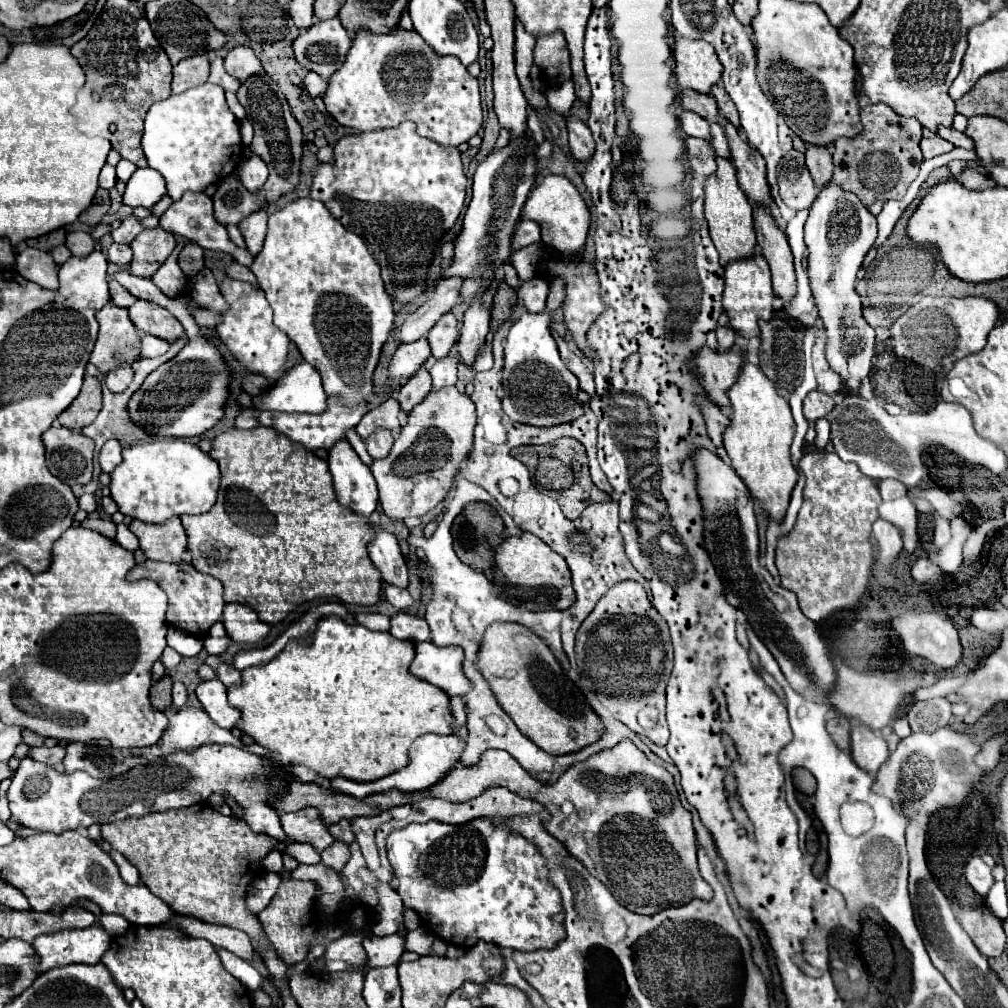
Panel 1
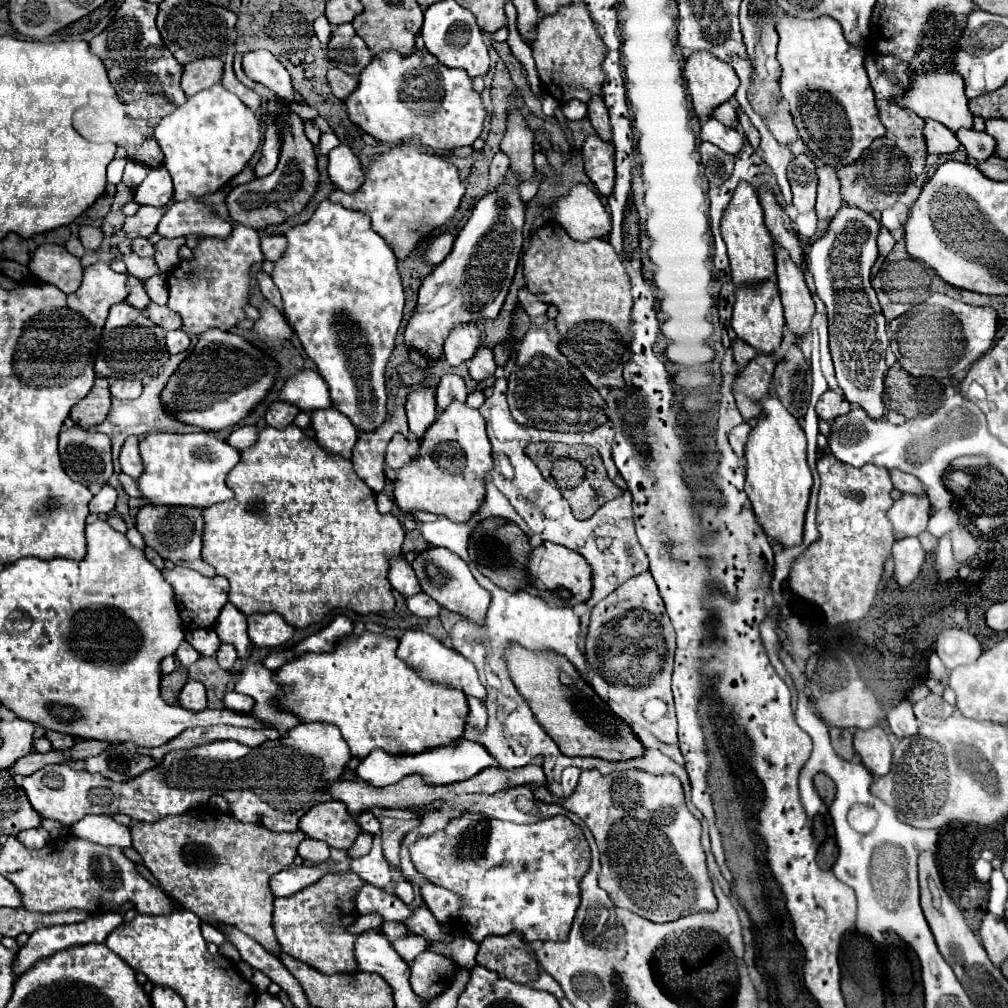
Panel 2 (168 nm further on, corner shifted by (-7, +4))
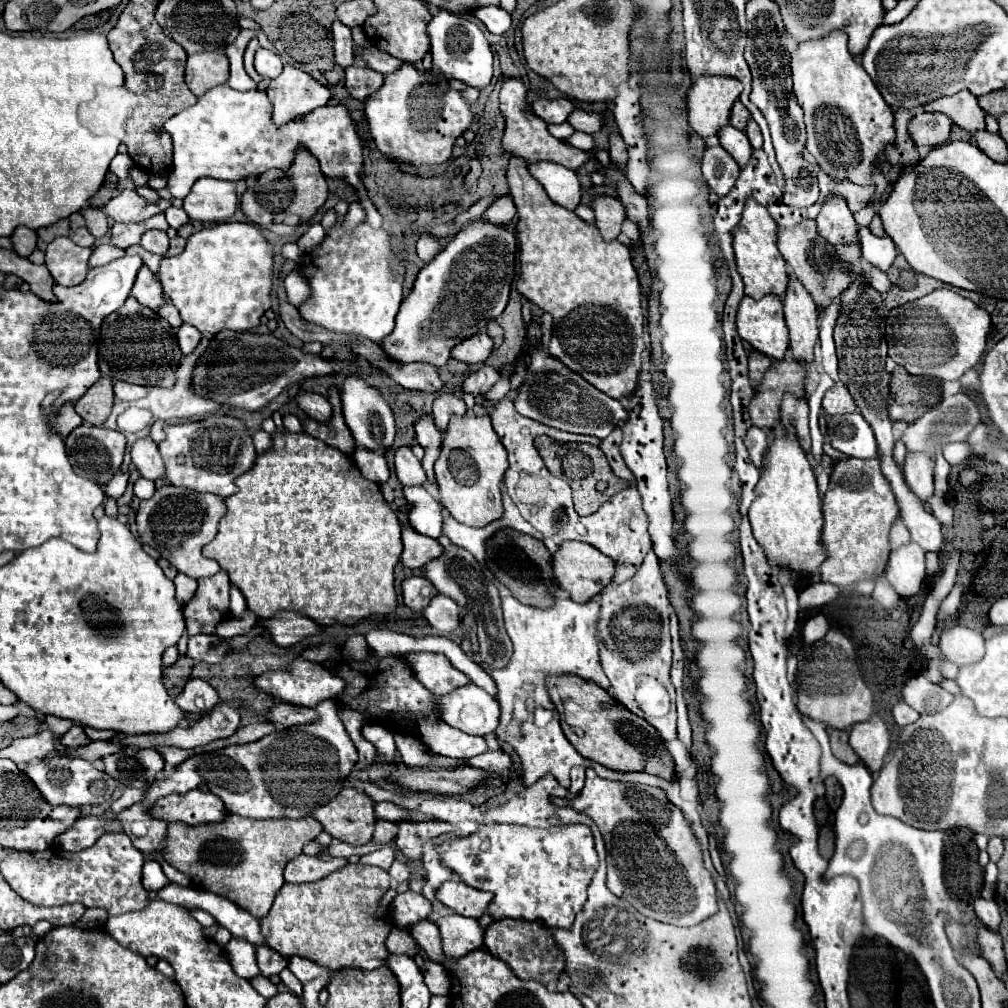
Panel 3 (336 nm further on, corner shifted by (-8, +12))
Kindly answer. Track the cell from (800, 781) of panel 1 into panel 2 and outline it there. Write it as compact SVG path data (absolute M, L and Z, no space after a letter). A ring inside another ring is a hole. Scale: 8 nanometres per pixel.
M817 774L817 776L813 778L813 784L815 784L815 790L819 792L819 796L823 798L823 802L829 806L829 804L833 802L833 792L835 792L833 782L831 782L825 774Z

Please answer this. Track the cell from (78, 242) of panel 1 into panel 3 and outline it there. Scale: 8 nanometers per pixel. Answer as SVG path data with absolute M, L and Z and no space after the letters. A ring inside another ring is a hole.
M86 208L82 214L86 218L86 228L92 236L102 238L108 234L108 218L100 208Z

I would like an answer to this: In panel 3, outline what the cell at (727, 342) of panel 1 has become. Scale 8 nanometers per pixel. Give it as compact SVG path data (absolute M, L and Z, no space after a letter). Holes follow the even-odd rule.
M752 352L750 358L748 358L748 366L750 366L750 378L752 378L756 384L760 384L762 378L764 378L764 374L766 374L766 370L772 366L772 360L766 358L766 356L760 354L760 352Z

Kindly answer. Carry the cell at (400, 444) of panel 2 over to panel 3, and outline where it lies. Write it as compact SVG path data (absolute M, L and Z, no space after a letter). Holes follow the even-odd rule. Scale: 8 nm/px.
M398 448L394 464L396 464L396 476L402 486L422 486L426 482L422 464L412 454L410 448Z

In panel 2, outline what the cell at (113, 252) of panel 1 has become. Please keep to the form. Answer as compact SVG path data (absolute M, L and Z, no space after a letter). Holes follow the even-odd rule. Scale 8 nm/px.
M135 238L131 244L131 250L137 256L153 256L153 244L147 238Z

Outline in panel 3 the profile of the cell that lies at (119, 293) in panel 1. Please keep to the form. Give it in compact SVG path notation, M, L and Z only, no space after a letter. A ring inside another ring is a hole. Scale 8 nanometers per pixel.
M148 266L140 268L136 282L134 282L134 288L132 288L132 296L142 306L148 306L152 310L158 310L166 302L164 292L162 292L162 284L156 280L154 272L150 272Z

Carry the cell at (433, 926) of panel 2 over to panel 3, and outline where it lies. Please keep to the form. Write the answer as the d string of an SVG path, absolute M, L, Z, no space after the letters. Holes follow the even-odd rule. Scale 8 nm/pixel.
M460 914L446 916L436 922L442 934L444 954L452 958L462 958L464 954L484 946L484 928L476 918L464 918Z

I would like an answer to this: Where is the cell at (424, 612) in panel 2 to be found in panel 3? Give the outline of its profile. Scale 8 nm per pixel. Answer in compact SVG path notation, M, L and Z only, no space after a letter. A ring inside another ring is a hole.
M442 594L434 596L434 600L430 600L430 606L426 608L424 616L430 622L430 626L440 632L454 632L460 628L458 604L452 598L442 596Z

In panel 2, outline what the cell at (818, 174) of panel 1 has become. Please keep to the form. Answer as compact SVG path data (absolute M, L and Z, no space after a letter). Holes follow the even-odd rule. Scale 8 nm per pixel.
M821 164L821 166L817 168L817 176L819 176L819 188L817 188L817 216L819 216L819 230L817 230L817 234L815 234L815 240L817 240L817 236L821 234L821 230L825 230L825 224L831 220L833 212L837 212L837 206L843 204L843 198L841 198L841 182L839 182L835 170L833 170L831 166L827 166L827 164Z

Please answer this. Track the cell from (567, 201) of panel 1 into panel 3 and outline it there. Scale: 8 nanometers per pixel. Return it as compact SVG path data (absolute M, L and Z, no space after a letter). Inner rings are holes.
M596 196L592 210L596 212L596 226L606 242L614 240L620 234L620 226L626 220L626 210L618 202L618 198L610 196Z

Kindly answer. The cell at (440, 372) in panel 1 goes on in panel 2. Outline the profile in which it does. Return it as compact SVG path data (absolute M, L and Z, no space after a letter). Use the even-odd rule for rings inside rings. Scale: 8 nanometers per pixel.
M445 374L437 386L437 410L445 410L451 400L461 400L465 402L467 398L467 388L461 376L457 374Z

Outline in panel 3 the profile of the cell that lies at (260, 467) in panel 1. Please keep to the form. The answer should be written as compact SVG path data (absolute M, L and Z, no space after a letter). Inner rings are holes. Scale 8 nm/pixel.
M274 434L274 440L272 440L272 442L274 442L272 450L256 458L256 464L254 464L252 472L246 472L246 474L242 474L238 480L234 480L234 482L236 482L236 486L238 486L238 492L236 492L234 496L226 498L228 512L226 512L226 516L220 520L220 528L218 528L218 534L216 534L216 538L214 538L210 544L206 544L206 546L204 546L204 556L206 556L206 558L212 558L212 560L216 560L216 562L220 564L220 568L222 568L222 570L228 574L230 582L232 582L236 588L240 588L240 592L246 596L248 610L252 610L252 612L254 612L254 614L256 614L260 620L268 620L268 618L276 616L280 610L292 610L292 612L300 612L300 614L306 614L306 616L310 616L312 620L316 620L316 622L318 622L318 624L322 624L322 626L334 626L334 624L354 626L354 624L356 624L358 620L362 620L362 618L368 618L368 616L374 616L374 614L390 614L390 612L394 612L394 610L396 610L396 592L394 592L394 566L396 566L396 562L400 560L400 554L402 554L402 540L400 540L400 522L398 522L396 514L392 512L392 508L388 506L388 502L384 500L384 496L382 496L382 492L380 492L380 486L378 486L378 484L374 484L374 482L370 482L370 480L366 480L366 478L362 478L362 474L358 472L358 466L354 464L354 460L352 460L352 464L350 464L350 458L348 458L346 454L342 454L340 450L336 450L336 448L332 448L332 446L324 444L322 440L316 440L316 438L308 436L308 434Z

